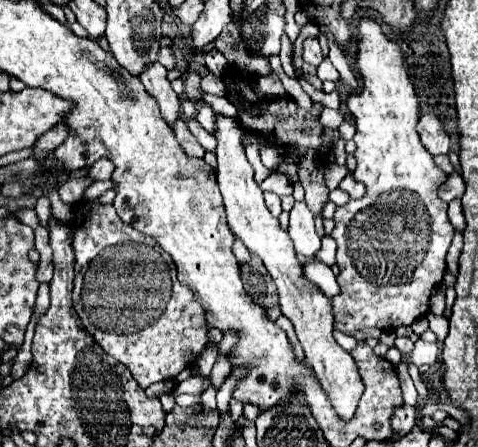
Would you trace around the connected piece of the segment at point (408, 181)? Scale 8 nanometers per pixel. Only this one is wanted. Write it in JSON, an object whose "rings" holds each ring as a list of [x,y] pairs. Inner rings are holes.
{"rings":[[[362,16],[358,20],[358,52],[356,52],[356,72],[360,76],[360,84],[362,88],[360,90],[354,90],[346,96],[346,106],[350,110],[350,114],[356,118],[356,136],[354,136],[354,142],[356,142],[356,152],[354,152],[354,158],[356,158],[356,170],[352,172],[352,178],[356,182],[362,182],[366,184],[368,192],[364,198],[360,200],[350,200],[348,204],[336,208],[336,214],[334,214],[334,222],[336,222],[336,228],[332,232],[332,238],[338,242],[338,254],[336,254],[336,260],[338,260],[338,266],[340,266],[340,274],[338,274],[338,284],[342,286],[342,294],[338,298],[334,298],[334,328],[344,332],[344,334],[352,334],[356,330],[362,330],[362,328],[380,328],[380,330],[396,330],[398,326],[410,326],[416,318],[424,316],[428,312],[428,300],[430,300],[430,294],[434,290],[436,284],[442,282],[442,276],[446,272],[446,252],[450,248],[450,242],[452,242],[452,236],[454,236],[454,226],[450,224],[448,216],[446,216],[446,210],[448,210],[448,204],[444,200],[440,200],[438,196],[438,190],[440,186],[448,180],[448,174],[444,170],[440,170],[434,162],[434,156],[424,148],[424,144],[420,142],[420,136],[416,132],[416,126],[418,126],[418,120],[420,120],[420,108],[418,108],[418,98],[416,98],[416,92],[414,92],[414,84],[412,84],[412,78],[408,76],[406,72],[406,62],[404,62],[404,54],[400,50],[400,46],[388,38],[384,32],[382,32],[382,26],[370,18],[370,16]]]}

